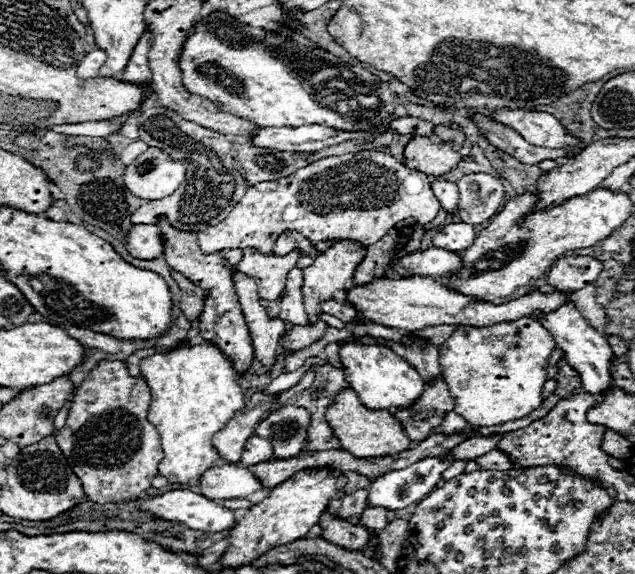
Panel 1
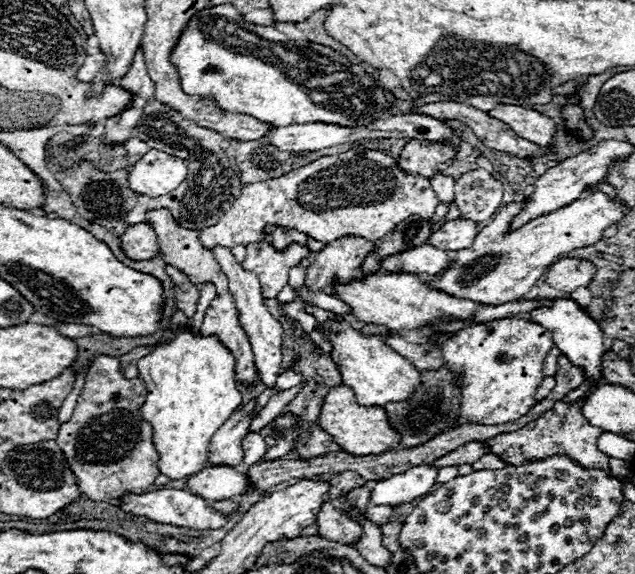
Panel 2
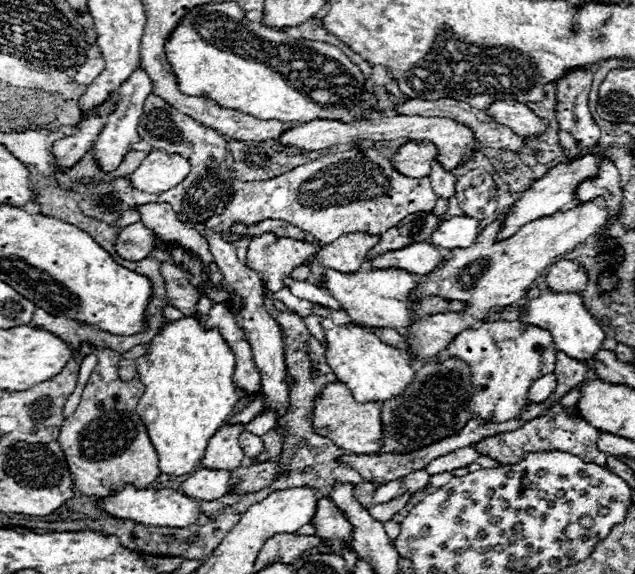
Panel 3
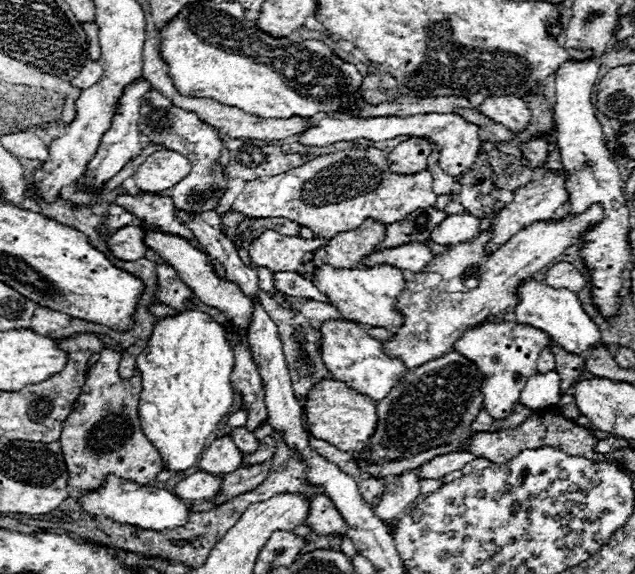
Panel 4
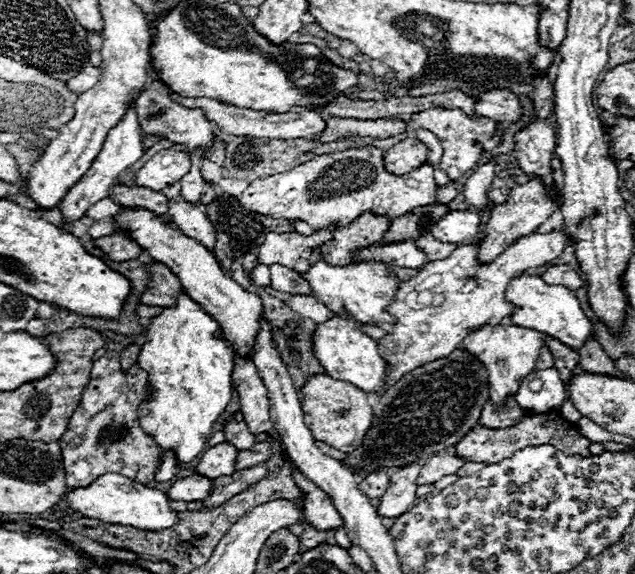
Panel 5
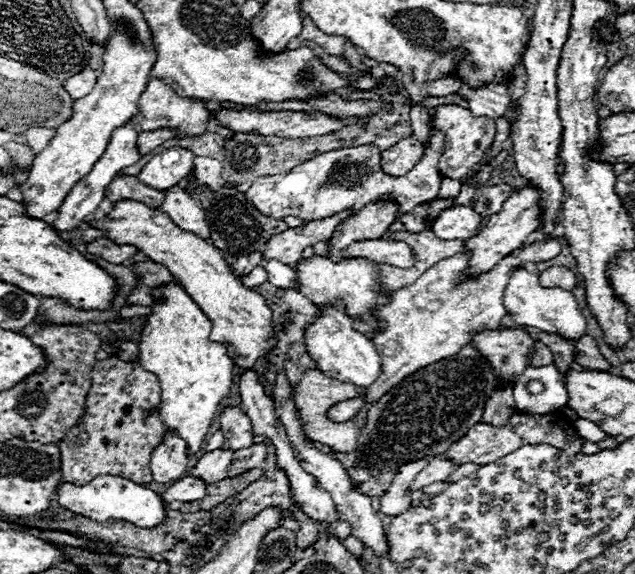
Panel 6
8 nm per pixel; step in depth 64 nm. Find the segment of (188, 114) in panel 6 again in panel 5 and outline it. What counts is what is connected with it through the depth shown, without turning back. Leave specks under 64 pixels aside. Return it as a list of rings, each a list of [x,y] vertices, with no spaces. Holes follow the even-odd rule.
[[[152,80],[146,90],[138,96],[136,100],[136,114],[138,114],[138,124],[144,134],[162,134],[174,144],[180,144],[188,154],[196,154],[196,146],[200,144],[210,144],[214,132],[212,124],[206,120],[204,112],[200,108],[184,108],[176,104],[170,96],[170,90],[166,84]]]

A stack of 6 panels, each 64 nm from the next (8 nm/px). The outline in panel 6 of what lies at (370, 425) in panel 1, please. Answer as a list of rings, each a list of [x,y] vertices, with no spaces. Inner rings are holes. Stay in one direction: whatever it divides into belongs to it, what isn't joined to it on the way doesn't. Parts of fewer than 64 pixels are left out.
[[[316,368],[316,370],[304,372],[302,380],[300,380],[296,386],[292,386],[292,392],[294,392],[294,394],[292,394],[292,400],[294,400],[294,404],[296,404],[296,412],[300,412],[300,420],[302,420],[302,424],[304,424],[304,432],[306,432],[306,436],[308,436],[312,442],[326,444],[326,446],[330,446],[330,448],[334,448],[334,450],[338,450],[338,452],[350,452],[350,450],[356,448],[356,436],[358,436],[360,428],[364,426],[364,416],[366,416],[368,408],[362,408],[362,410],[356,414],[356,418],[352,418],[352,420],[348,420],[348,422],[344,422],[344,424],[338,424],[338,422],[328,420],[326,412],[328,412],[328,408],[330,408],[332,404],[358,396],[358,394],[362,392],[360,386],[354,386],[354,384],[348,384],[348,382],[340,382],[340,380],[336,380],[336,378],[330,378],[330,376],[326,376],[322,370]]]

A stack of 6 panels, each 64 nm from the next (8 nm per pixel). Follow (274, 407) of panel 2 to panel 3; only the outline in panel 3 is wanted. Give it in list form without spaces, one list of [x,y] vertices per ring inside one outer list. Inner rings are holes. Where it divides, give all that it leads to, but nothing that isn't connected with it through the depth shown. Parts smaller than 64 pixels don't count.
[[[264,410],[264,414],[260,414],[256,420],[248,422],[244,428],[252,434],[258,434],[258,436],[264,436],[268,430],[272,430],[276,426],[276,416],[270,412],[270,410]]]

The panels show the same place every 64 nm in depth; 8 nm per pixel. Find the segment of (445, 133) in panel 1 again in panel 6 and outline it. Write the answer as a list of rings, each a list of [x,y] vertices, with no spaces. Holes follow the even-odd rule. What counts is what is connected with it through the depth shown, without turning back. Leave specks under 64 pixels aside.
[[[404,138],[398,144],[394,144],[390,150],[382,152],[382,172],[390,174],[390,176],[404,176],[406,172],[410,172],[416,162],[422,158],[422,144],[416,138]]]

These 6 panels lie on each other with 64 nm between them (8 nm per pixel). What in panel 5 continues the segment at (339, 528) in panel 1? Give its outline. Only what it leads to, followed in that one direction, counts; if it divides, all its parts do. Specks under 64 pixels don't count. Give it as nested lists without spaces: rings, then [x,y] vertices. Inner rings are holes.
[[[292,464],[292,474],[296,476],[294,482],[302,492],[300,504],[304,506],[304,520],[310,522],[312,526],[316,526],[318,530],[342,526],[342,518],[340,518],[338,510],[334,508],[330,496],[326,492],[322,492],[316,484],[312,484],[312,480],[308,480],[294,464]]]

